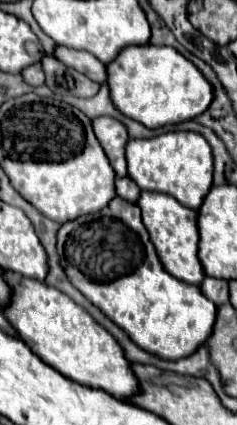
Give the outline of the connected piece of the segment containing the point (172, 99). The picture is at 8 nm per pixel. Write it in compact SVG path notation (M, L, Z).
M129 45L121 49L107 65L107 87L113 105L147 129L195 119L213 99L213 89L201 71L173 47Z

